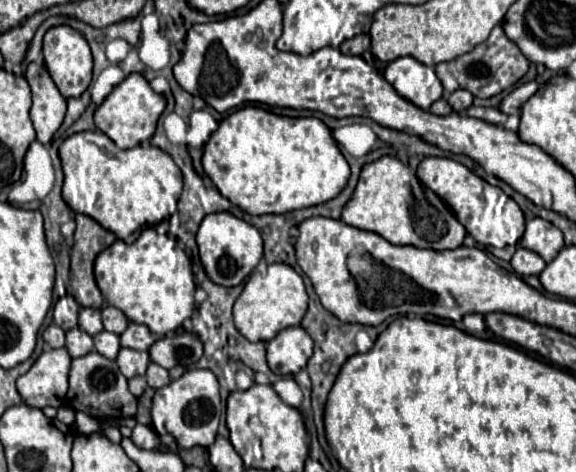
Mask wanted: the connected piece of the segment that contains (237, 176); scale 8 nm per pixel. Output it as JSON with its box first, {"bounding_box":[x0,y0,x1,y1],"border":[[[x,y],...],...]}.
{"bounding_box":[203,107,349,215],"border":[[[243,107],[223,119],[219,129],[203,147],[203,169],[219,189],[237,209],[249,215],[265,213],[289,213],[303,207],[313,207],[335,199],[349,181],[349,163],[339,151],[337,141],[331,135],[331,129],[317,117],[279,117],[261,107]]]}

